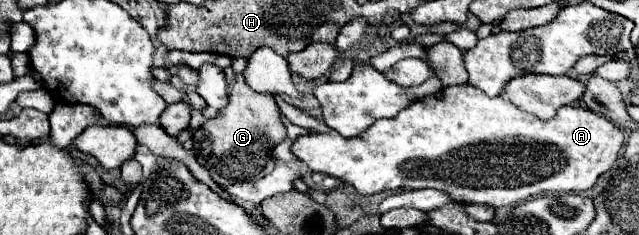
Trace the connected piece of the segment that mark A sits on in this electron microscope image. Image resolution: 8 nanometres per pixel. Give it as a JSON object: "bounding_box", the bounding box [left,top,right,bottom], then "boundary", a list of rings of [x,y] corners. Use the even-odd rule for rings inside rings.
{"bounding_box":[292,83,622,207],"boundary":[[[464,83],[444,87],[440,95],[412,101],[396,119],[378,119],[370,131],[360,137],[346,139],[336,131],[310,133],[296,139],[292,151],[310,167],[310,171],[338,177],[354,185],[360,195],[432,187],[448,193],[456,201],[502,207],[516,205],[542,193],[578,193],[592,189],[598,177],[618,159],[622,143],[622,131],[590,109],[568,105],[560,107],[550,121],[542,121],[536,115],[518,109],[512,101],[502,97],[492,99],[484,91]]]}

